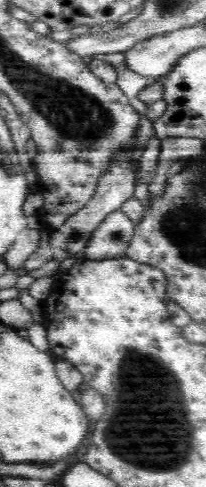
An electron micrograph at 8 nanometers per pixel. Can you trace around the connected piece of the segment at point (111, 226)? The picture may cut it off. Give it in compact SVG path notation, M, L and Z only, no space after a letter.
M121 210L109 213L90 233L85 257L97 260L125 255L134 231L133 221Z

